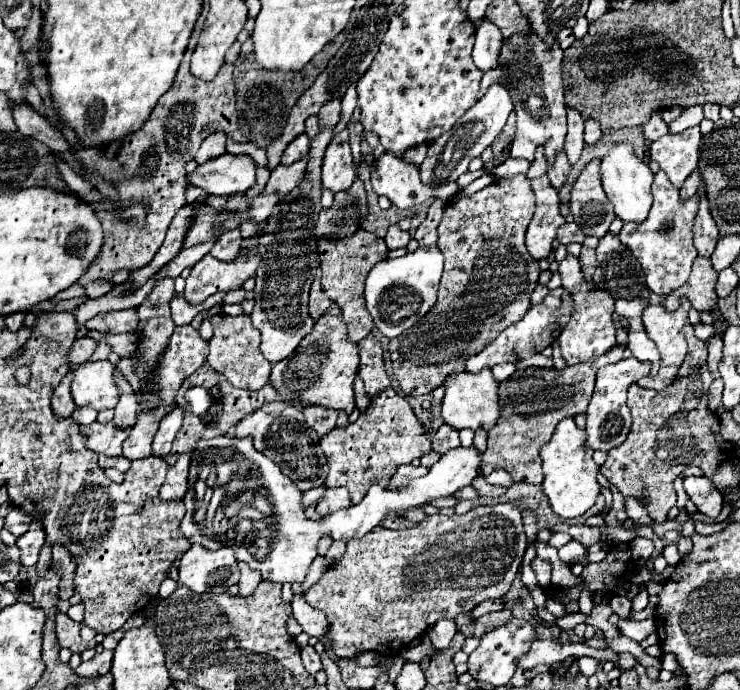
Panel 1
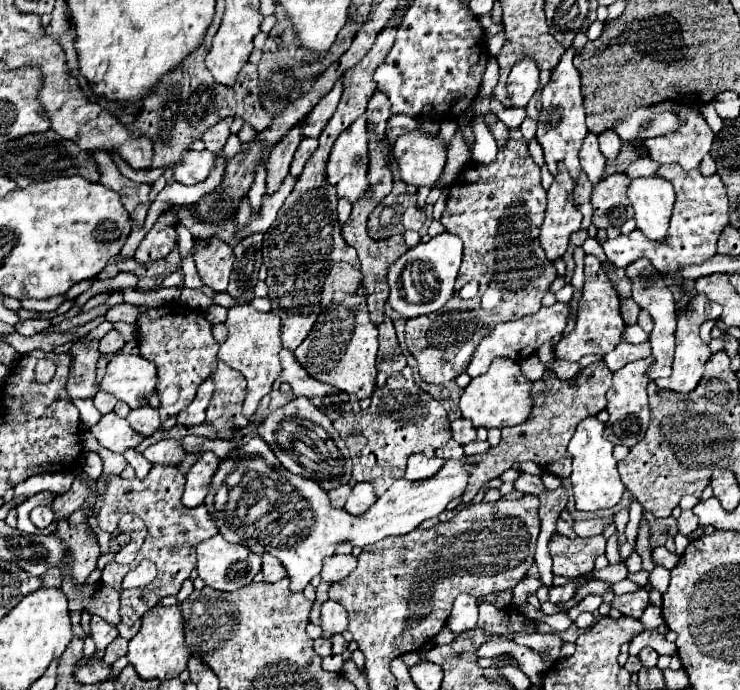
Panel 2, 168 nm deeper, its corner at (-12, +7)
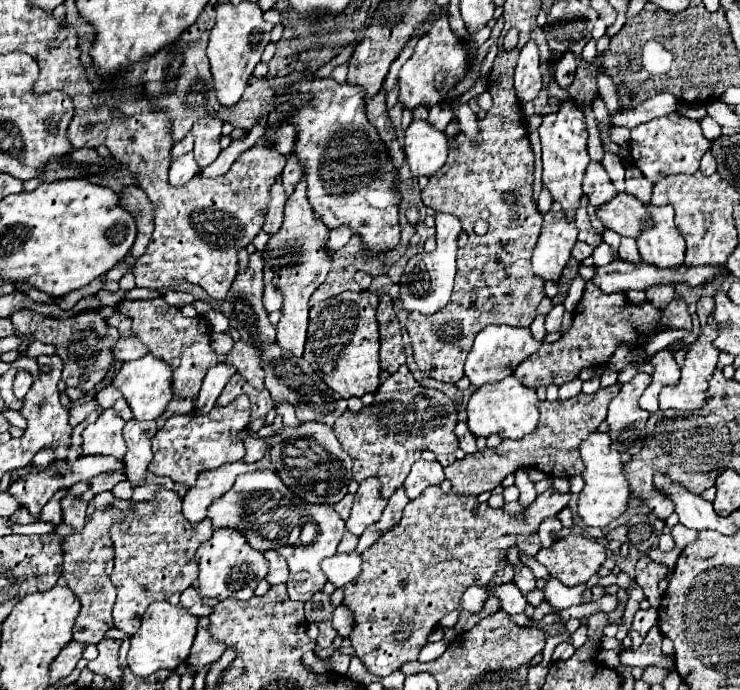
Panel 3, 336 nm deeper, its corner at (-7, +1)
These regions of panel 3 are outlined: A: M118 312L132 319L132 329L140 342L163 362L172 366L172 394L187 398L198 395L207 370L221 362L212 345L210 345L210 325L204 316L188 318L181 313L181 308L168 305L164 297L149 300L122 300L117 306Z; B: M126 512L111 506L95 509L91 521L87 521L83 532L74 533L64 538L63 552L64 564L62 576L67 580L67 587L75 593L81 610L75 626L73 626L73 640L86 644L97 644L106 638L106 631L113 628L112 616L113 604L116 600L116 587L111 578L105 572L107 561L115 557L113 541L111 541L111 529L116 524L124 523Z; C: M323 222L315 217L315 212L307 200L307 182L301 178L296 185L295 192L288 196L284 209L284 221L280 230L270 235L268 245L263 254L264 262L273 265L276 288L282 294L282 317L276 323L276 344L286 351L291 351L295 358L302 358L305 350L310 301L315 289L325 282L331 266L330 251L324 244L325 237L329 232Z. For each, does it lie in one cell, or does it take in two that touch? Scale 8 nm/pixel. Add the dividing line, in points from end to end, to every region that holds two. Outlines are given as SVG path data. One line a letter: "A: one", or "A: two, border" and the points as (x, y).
A: one
B: one
C: one

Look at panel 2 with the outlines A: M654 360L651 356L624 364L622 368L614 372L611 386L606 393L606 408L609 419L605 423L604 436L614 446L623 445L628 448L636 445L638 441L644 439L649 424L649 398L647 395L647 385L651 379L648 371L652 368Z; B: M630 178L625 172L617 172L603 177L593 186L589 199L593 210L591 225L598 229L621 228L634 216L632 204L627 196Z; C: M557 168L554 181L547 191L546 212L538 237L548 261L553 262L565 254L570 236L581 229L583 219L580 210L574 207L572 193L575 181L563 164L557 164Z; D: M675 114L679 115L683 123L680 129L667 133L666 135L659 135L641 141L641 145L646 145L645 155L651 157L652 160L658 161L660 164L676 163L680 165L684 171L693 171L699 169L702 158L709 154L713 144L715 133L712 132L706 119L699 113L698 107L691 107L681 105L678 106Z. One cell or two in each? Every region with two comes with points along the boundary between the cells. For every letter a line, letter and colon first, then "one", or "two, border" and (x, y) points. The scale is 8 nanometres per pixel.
A: one
B: one
C: one
D: one

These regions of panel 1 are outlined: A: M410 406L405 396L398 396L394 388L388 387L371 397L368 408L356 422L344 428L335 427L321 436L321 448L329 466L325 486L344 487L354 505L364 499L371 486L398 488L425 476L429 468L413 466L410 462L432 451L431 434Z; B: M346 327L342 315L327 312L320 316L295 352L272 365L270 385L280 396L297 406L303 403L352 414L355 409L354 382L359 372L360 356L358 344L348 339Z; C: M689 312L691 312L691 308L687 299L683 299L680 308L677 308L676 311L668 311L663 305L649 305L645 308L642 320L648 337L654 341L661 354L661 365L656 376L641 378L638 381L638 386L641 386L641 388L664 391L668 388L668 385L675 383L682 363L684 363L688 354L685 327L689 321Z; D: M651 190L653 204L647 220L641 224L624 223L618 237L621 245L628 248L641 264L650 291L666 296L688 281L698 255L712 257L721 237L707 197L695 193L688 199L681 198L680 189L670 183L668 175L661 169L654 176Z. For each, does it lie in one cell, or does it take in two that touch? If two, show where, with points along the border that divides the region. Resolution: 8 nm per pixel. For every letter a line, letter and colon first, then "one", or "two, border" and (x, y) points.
A: two, border (410, 464), (402, 464), (393, 472), (388, 482), (389, 486)
B: one
C: one
D: two, border (702, 196), (698, 201), (692, 227), (692, 240), (698, 254)

